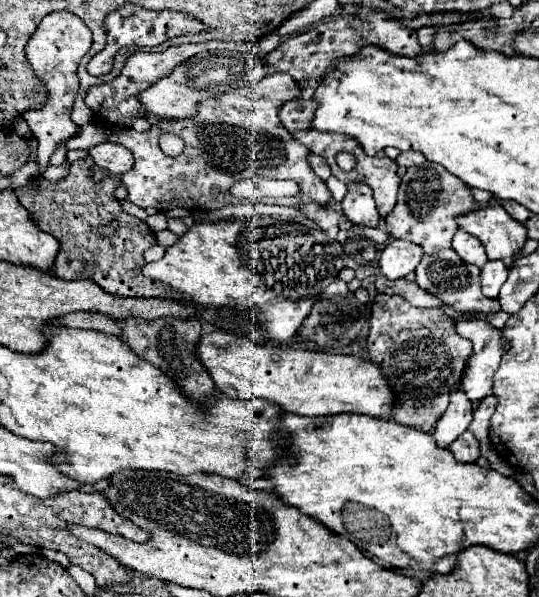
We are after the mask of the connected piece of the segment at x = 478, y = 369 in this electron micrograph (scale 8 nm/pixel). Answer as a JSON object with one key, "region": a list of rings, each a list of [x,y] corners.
{"region":[[[456,321],[456,331],[474,343],[464,369],[462,389],[476,403],[492,393],[492,375],[500,365],[502,353],[508,349],[508,341],[488,321]]]}

